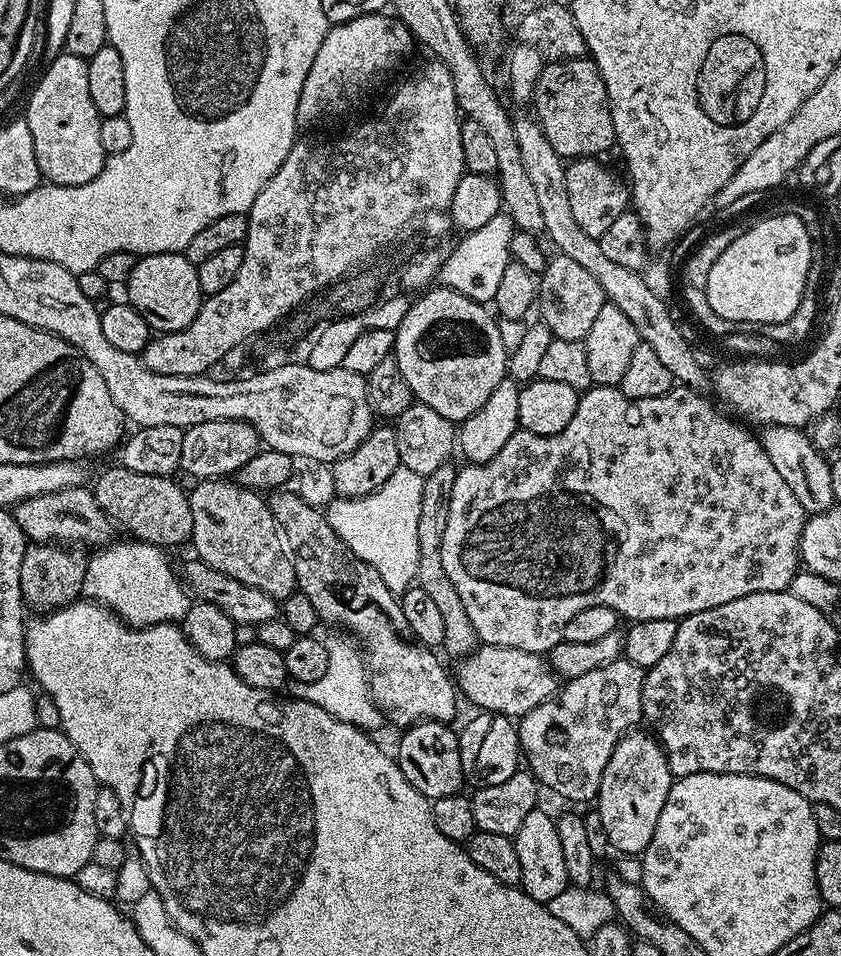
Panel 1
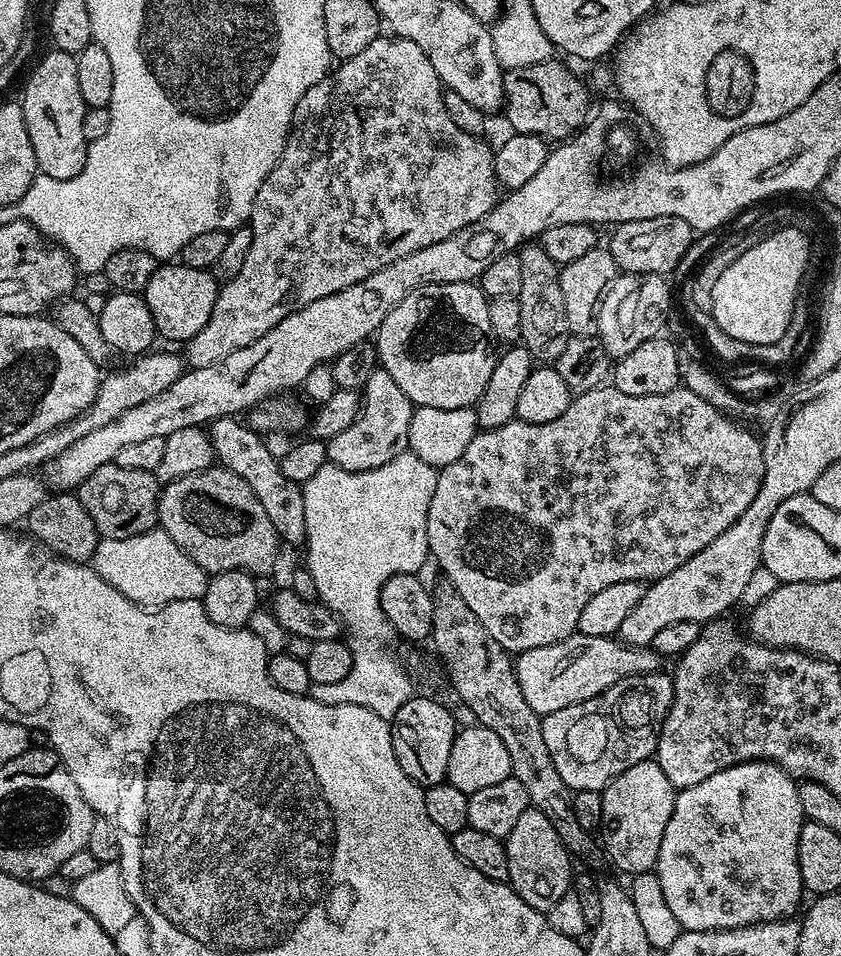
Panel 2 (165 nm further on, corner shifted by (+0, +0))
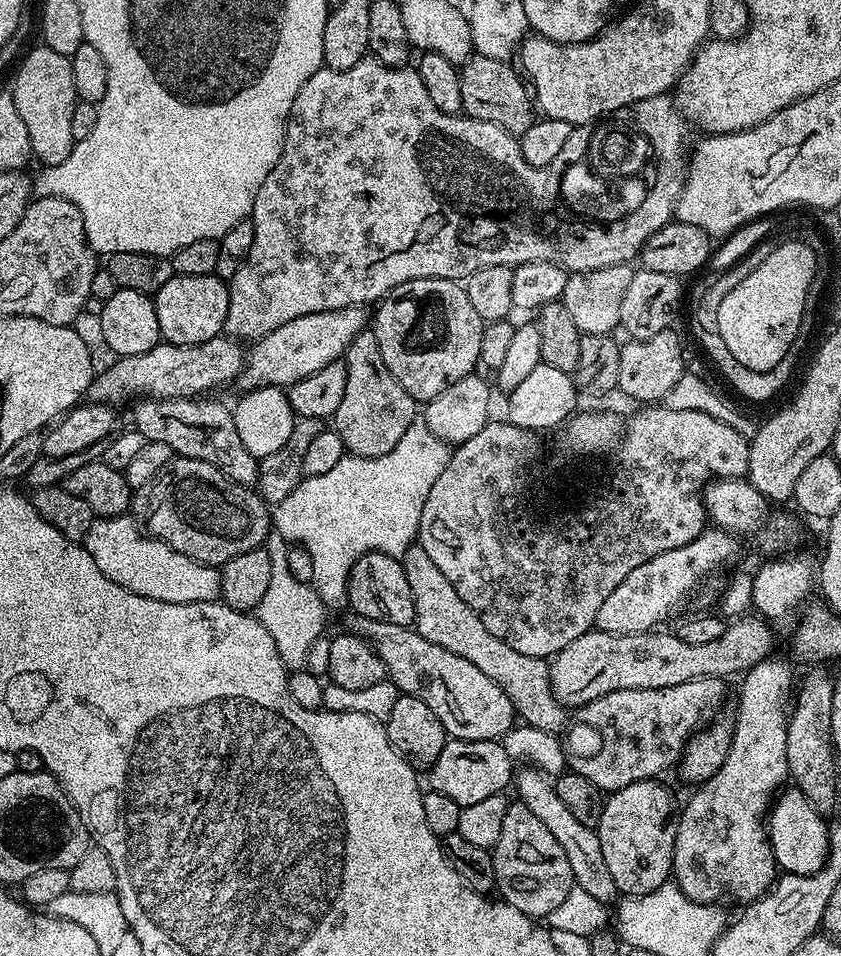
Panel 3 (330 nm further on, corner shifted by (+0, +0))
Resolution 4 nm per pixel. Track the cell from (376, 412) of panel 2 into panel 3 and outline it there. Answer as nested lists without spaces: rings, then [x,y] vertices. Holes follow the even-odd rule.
[[[365,330],[350,342],[342,357],[346,366],[346,394],[334,417],[334,431],[342,438],[345,449],[353,456],[378,458],[398,446],[402,434],[418,420],[418,402],[390,374],[382,358],[375,331]]]

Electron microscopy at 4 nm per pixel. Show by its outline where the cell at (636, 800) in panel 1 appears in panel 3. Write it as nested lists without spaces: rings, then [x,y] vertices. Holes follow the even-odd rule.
[[[659,779],[630,782],[630,786],[622,786],[622,790],[611,793],[603,801],[600,821],[595,826],[598,842],[602,842],[602,858],[606,858],[606,867],[614,877],[617,893],[625,897],[650,894],[650,890],[658,890],[658,886],[669,883],[674,858],[674,838],[678,819],[678,800]]]

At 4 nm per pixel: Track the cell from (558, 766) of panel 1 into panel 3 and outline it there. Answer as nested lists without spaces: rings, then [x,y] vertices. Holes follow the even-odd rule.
[[[706,678],[681,682],[678,686],[666,686],[658,690],[614,690],[602,698],[591,700],[575,713],[576,721],[573,724],[571,721],[563,733],[567,767],[583,778],[588,778],[604,794],[622,790],[622,786],[630,786],[630,782],[663,777],[667,768],[675,769],[679,765],[684,745],[701,727],[700,719],[704,715],[712,718],[719,713],[716,711],[724,700],[724,684],[725,681],[721,678]]]

